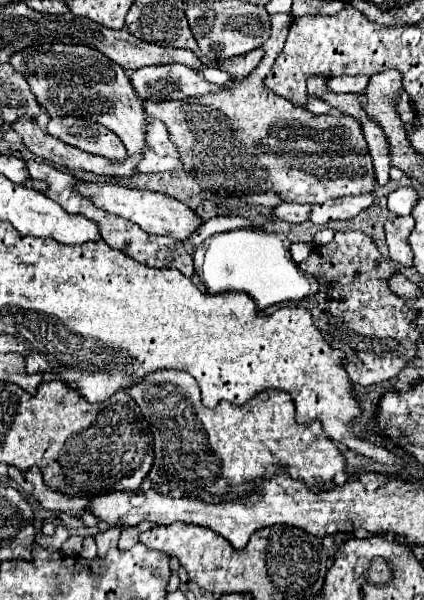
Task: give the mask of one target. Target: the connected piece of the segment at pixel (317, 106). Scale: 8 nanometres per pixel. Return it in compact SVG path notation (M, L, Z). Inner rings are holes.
M310 96L308 104L306 104L306 110L310 110L312 114L328 114L328 112L330 112L330 104L326 104L326 102L320 100L320 98L312 98L312 96Z

